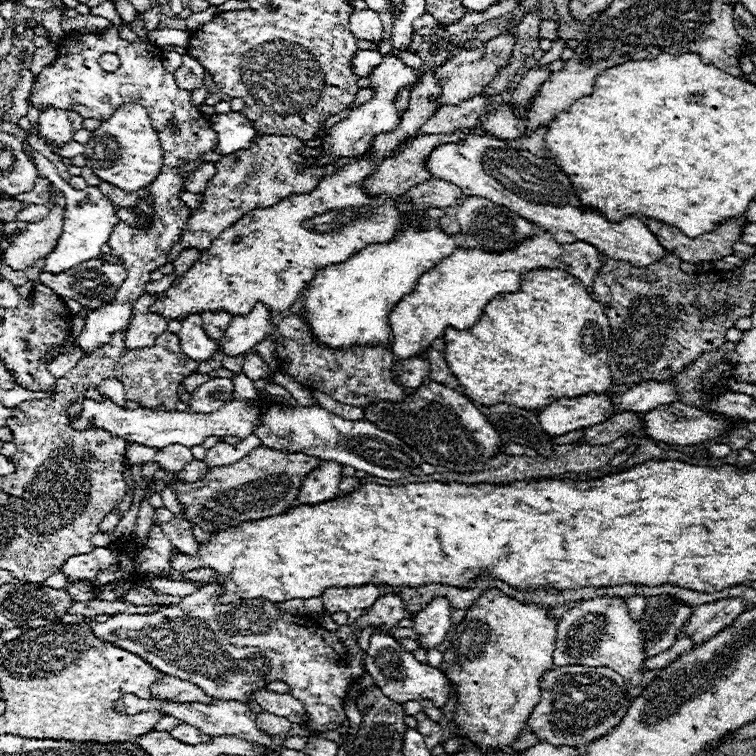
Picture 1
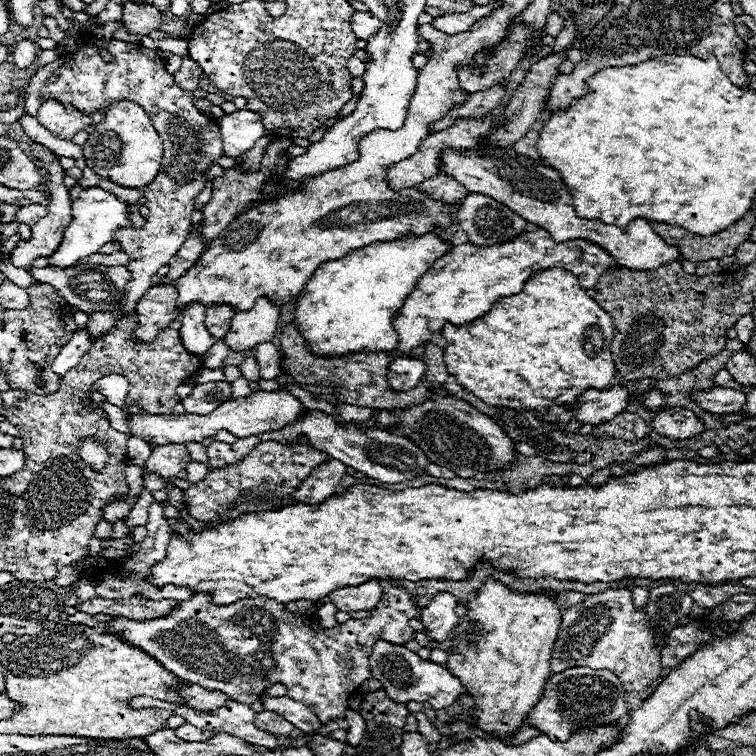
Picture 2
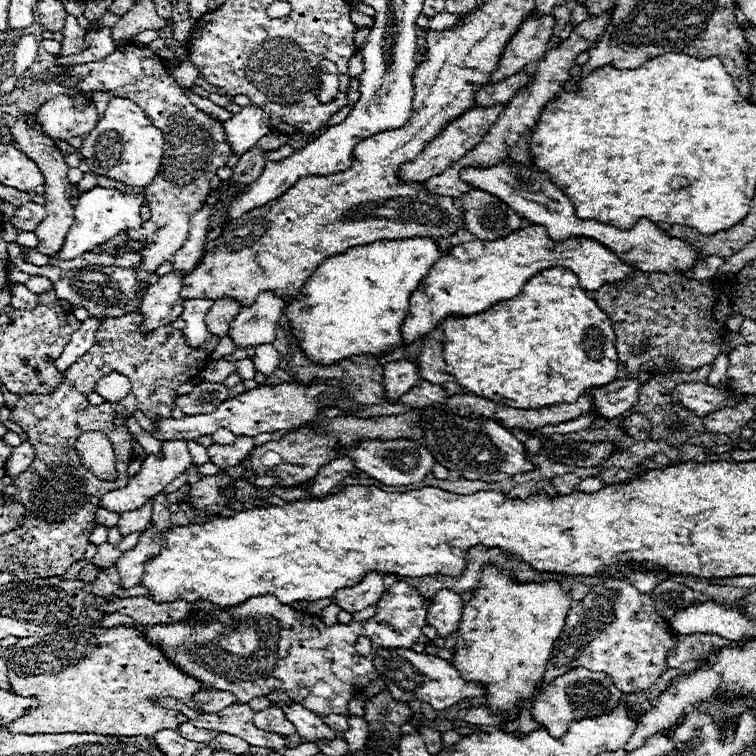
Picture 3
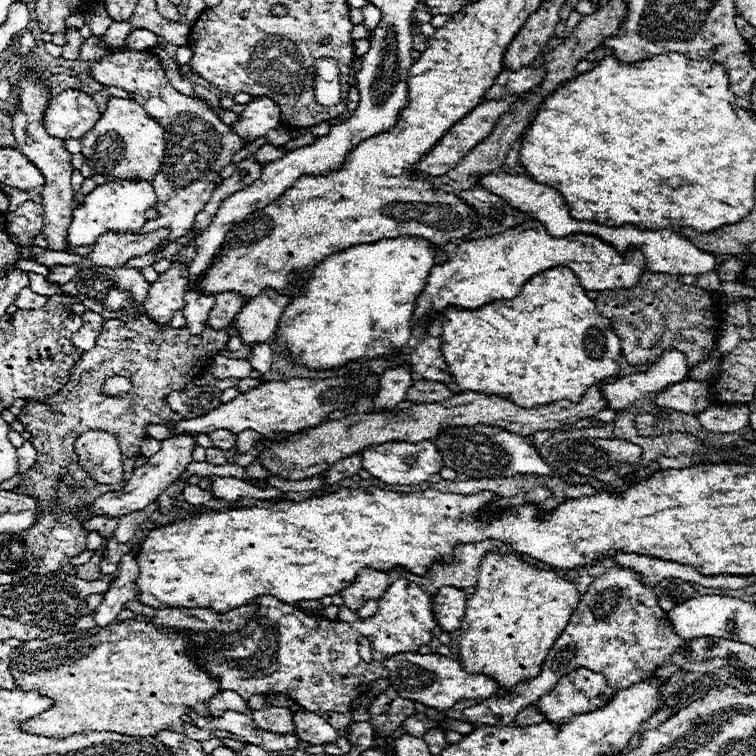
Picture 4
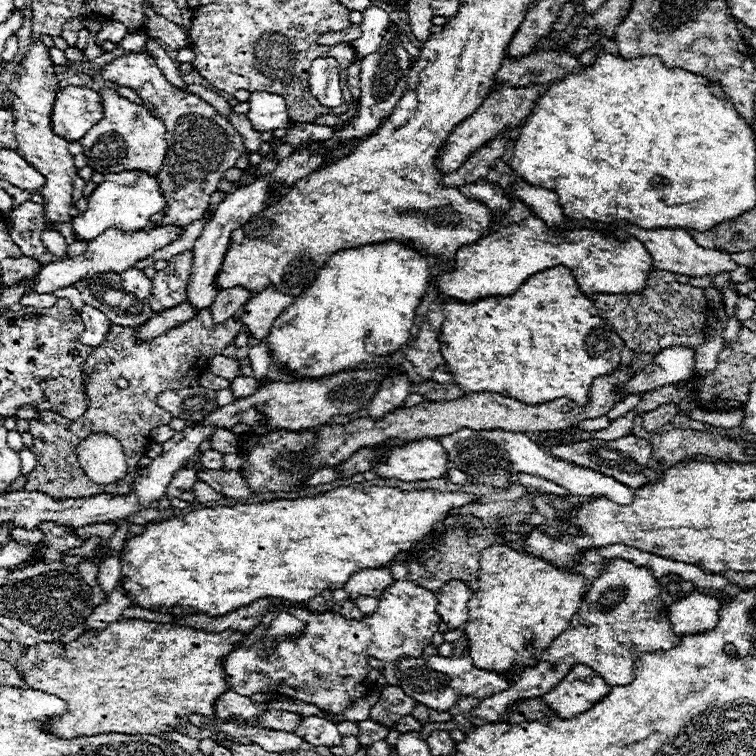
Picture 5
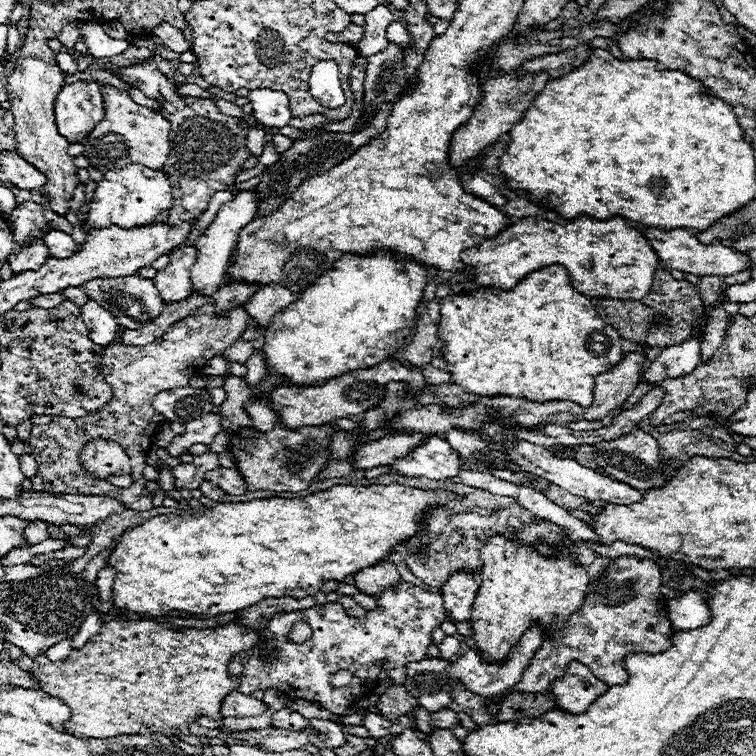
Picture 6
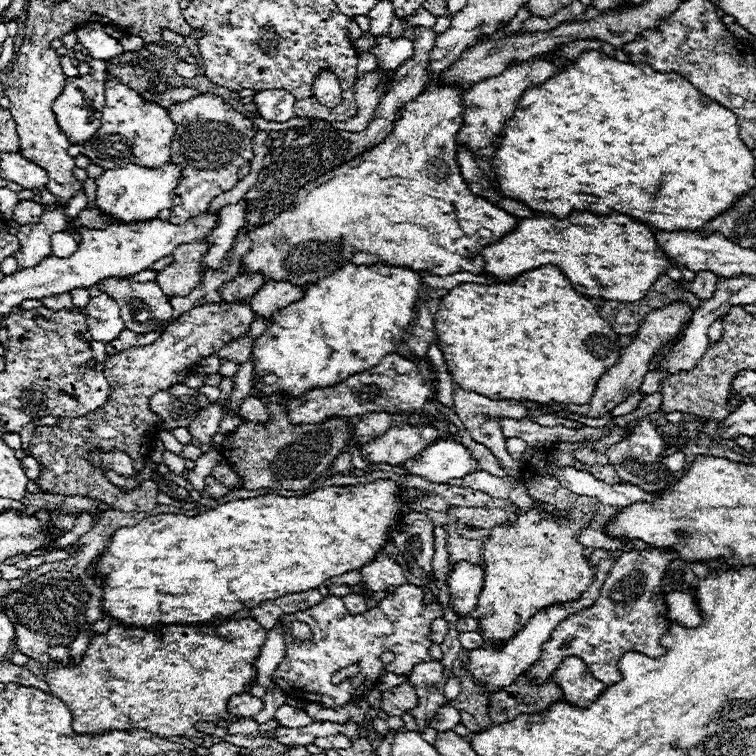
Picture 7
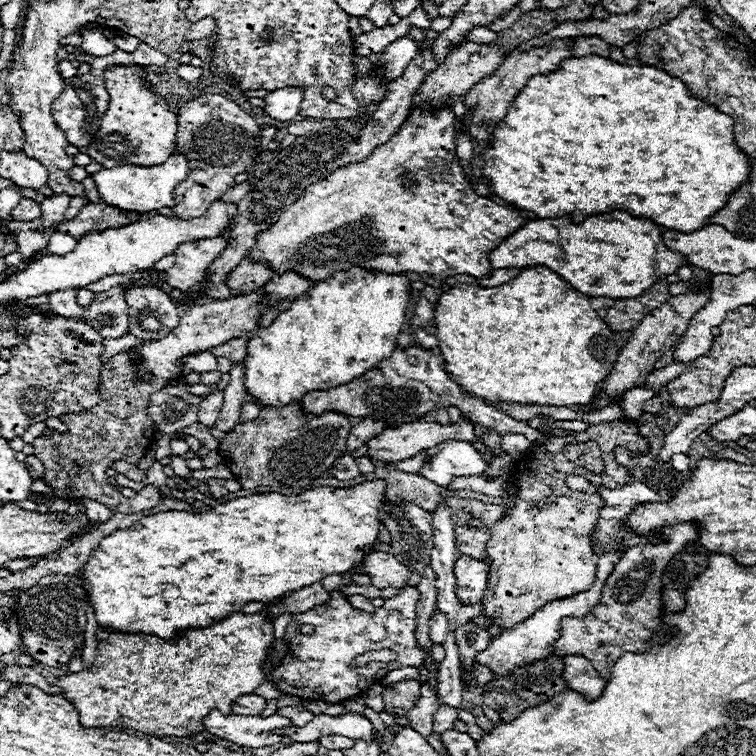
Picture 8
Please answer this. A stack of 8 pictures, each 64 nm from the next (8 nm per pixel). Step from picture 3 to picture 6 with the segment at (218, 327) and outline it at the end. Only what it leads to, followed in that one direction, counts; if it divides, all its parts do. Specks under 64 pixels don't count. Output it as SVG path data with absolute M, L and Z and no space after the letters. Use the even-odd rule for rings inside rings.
M230 282L230 284L224 284L214 294L216 312L218 314L226 314L228 310L232 310L236 306L242 306L256 292L258 292L258 284L248 284L248 282Z

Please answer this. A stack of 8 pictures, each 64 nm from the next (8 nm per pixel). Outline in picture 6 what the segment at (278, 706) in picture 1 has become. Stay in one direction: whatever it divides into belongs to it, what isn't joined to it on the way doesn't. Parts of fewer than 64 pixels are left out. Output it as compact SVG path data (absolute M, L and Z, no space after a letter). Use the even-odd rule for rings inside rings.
M314 718L310 722L310 728L316 728L320 732L318 736L310 736L310 744L318 746L318 748L340 748L346 742L346 736L336 722Z

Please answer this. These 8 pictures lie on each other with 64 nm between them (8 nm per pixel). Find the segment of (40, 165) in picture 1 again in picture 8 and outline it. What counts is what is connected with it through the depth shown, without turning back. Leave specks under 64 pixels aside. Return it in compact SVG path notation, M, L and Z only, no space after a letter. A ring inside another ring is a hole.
M172 154L166 162L156 164L156 166L134 166L134 164L122 164L116 168L104 168L96 174L90 174L94 184L98 186L98 192L102 200L110 206L116 206L120 210L130 210L130 212L140 212L148 214L152 210L160 208L174 208L174 196L172 190L188 176L190 162L184 154Z

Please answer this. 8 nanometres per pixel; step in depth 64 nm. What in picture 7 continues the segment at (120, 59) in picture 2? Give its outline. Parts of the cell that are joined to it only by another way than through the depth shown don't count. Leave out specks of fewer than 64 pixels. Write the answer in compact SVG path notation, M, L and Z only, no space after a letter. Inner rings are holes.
M200 94L186 102L178 102L168 108L168 114L176 124L170 160L182 168L182 180L176 190L172 190L174 208L170 220L182 224L204 214L218 194L228 192L238 182L238 170L254 156L252 138L256 128L250 118L214 94Z

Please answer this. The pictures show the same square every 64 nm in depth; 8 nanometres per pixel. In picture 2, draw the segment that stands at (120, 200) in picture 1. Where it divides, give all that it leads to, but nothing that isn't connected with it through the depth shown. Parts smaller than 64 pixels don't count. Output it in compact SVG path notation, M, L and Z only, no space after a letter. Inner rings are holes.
M100 178L98 186L104 188L104 190L110 190L114 194L118 194L118 198L124 200L124 202L128 202L128 204L136 204L142 198L140 190L136 190L136 188L124 188L124 186L120 186L120 184L112 182L112 180L106 180L106 178Z

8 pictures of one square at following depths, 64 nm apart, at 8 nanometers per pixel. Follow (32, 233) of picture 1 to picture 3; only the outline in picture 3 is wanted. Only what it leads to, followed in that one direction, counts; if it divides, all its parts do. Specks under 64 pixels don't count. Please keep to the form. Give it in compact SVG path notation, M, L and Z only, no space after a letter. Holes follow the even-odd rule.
M22 114L16 118L14 126L12 126L12 136L14 142L20 150L24 150L24 154L28 154L28 158L32 158L32 162L36 162L36 166L40 166L40 172L44 174L46 182L44 182L44 200L46 200L46 218L40 222L40 226L36 228L36 236L40 238L40 246L36 248L38 252L46 254L46 256L54 256L58 254L58 250L62 250L64 246L64 238L68 228L74 222L74 206L70 204L72 200L72 186L68 182L68 164L64 162L64 152L60 152L54 144L54 140L50 136L46 136L42 130L30 128L26 124L28 116L36 116L36 114Z

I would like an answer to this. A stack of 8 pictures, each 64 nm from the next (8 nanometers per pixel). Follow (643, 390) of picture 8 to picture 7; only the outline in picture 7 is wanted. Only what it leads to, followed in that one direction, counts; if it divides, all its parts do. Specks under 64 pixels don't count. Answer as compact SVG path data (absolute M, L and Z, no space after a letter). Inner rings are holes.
M640 390L638 392L634 392L632 396L628 396L624 402L620 402L620 406L616 406L611 411L611 415L613 417L620 416L620 414L632 414L634 410L636 410L636 406L638 406L638 402L642 402L644 400L644 396L646 394L642 394Z

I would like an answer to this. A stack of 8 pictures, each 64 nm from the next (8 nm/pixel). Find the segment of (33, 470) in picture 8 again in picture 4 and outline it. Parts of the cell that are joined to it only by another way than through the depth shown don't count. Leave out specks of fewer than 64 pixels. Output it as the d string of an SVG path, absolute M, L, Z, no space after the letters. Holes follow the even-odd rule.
M24 442L24 444L18 448L16 454L18 454L18 462L20 462L20 468L18 468L20 474L24 474L26 470L30 470L30 468L34 466L36 450L34 450L34 446L32 446L30 442Z

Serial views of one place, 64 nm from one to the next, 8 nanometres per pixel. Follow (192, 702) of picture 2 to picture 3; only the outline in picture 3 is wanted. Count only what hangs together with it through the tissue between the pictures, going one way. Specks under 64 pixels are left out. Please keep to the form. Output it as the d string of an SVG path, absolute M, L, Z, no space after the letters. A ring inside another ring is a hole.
M204 690L194 694L194 700L200 704L200 708L206 714L216 714L218 710L224 710L224 706L232 706L232 702L238 702L238 698L224 690Z

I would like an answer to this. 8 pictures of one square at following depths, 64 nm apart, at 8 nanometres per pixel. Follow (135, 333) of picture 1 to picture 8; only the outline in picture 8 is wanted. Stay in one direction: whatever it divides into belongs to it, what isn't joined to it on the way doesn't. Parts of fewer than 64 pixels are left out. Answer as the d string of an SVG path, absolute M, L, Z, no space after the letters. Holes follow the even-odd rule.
M210 238L200 242L184 242L176 248L174 266L166 272L166 280L170 286L180 290L190 290L200 284L206 268L220 256L220 252L228 246L228 240Z

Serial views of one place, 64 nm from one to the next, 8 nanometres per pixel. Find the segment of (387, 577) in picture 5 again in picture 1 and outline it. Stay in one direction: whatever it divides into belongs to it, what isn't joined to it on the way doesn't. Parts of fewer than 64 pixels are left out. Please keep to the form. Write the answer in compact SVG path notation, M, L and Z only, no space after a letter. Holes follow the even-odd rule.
M366 584L366 586L352 586L340 590L326 590L322 598L324 598L324 608L330 614L366 610L374 606L374 602L380 598L380 588L376 584Z

